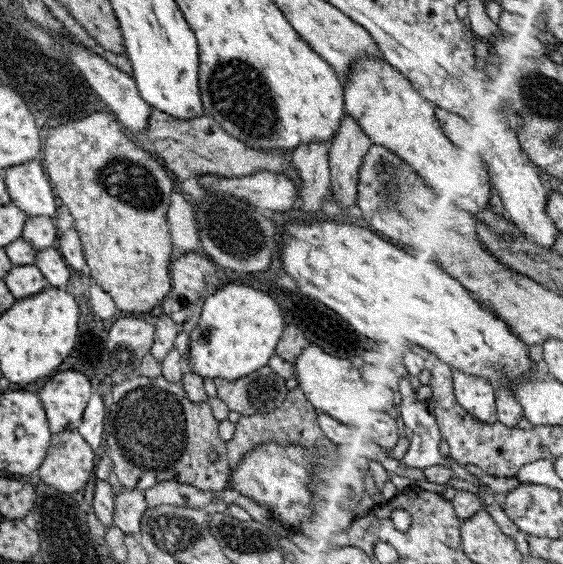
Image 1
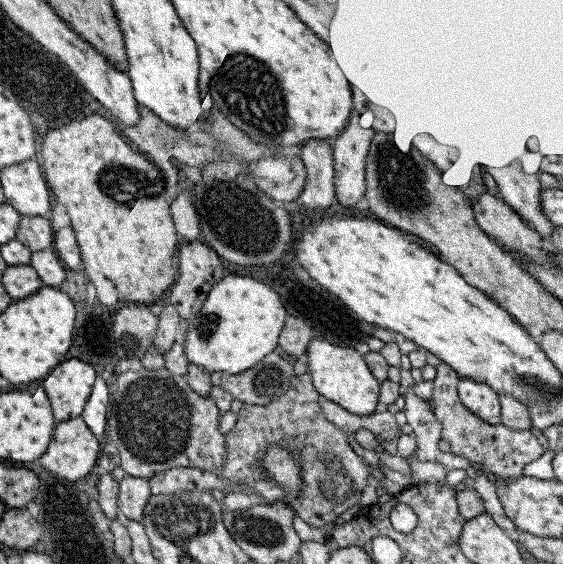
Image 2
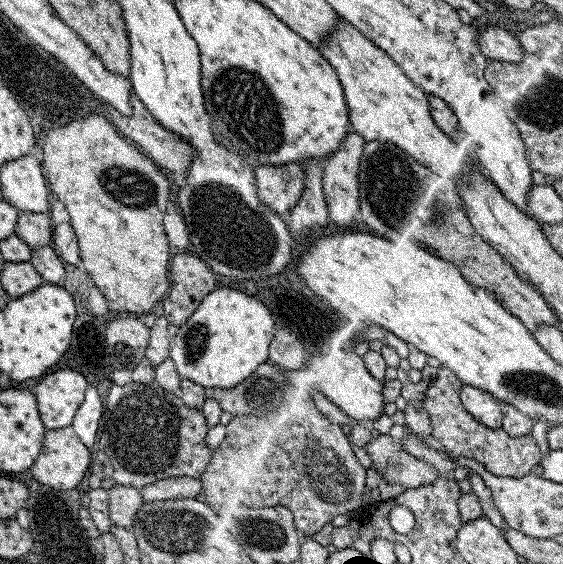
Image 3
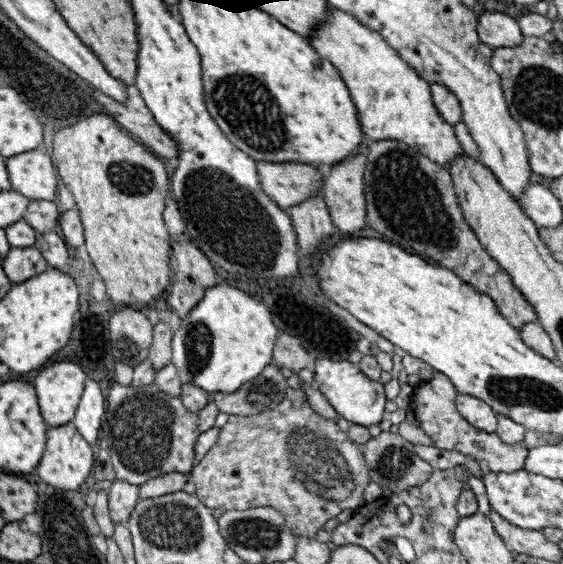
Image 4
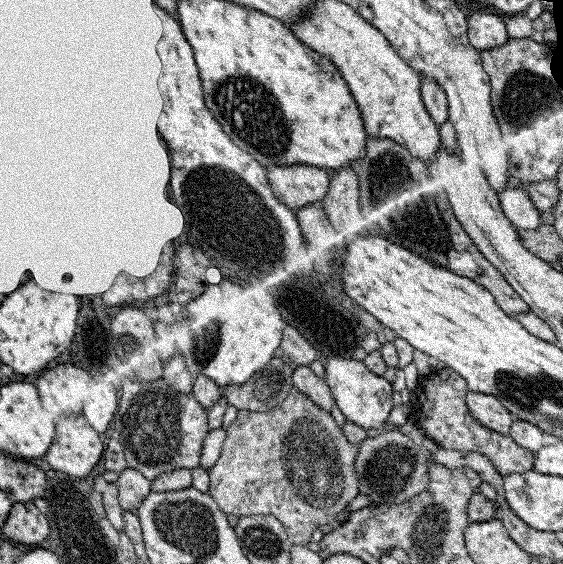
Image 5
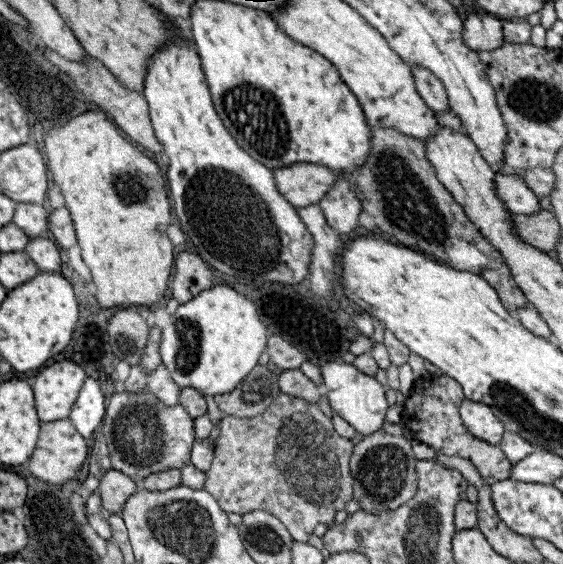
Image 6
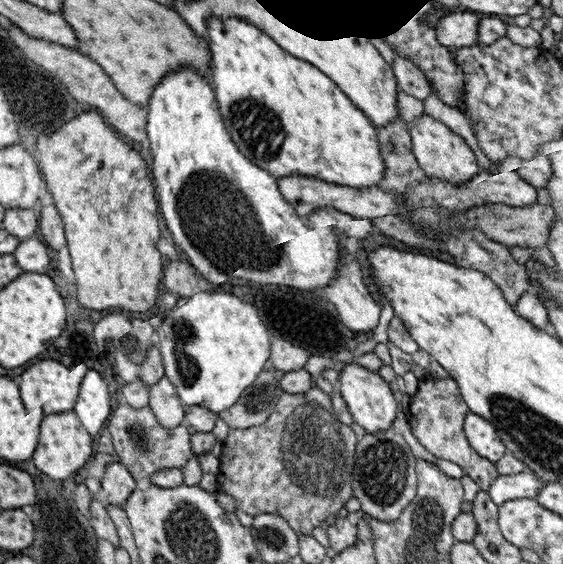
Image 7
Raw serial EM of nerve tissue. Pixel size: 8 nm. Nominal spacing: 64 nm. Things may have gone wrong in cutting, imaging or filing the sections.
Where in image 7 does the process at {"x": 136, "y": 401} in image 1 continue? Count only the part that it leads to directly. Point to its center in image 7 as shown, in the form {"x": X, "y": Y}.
{"x": 143, "y": 445}

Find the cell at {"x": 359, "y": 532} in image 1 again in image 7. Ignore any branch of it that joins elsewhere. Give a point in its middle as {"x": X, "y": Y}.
{"x": 417, "y": 554}

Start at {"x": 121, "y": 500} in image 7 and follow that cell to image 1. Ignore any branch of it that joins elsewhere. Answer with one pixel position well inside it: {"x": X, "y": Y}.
{"x": 130, "y": 505}

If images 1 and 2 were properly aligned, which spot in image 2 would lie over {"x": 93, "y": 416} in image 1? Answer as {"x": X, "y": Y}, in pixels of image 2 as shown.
{"x": 99, "y": 405}

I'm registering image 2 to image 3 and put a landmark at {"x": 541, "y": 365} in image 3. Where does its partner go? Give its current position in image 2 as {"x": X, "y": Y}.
{"x": 542, "y": 363}

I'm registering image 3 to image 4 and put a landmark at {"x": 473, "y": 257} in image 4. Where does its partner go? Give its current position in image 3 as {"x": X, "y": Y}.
{"x": 473, "y": 248}

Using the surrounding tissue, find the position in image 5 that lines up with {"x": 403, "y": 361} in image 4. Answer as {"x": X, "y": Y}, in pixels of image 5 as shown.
{"x": 411, "y": 356}

